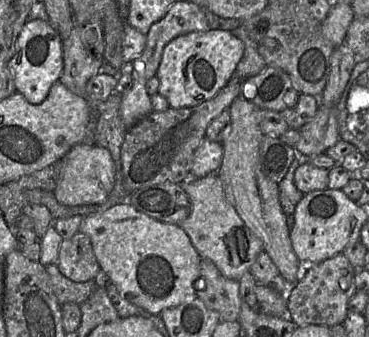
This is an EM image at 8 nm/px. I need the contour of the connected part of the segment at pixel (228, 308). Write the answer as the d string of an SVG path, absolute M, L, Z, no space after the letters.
M201 259L200 277L194 283L196 296L219 313L222 321L236 321L240 314L240 293L237 280L223 276L212 261Z

